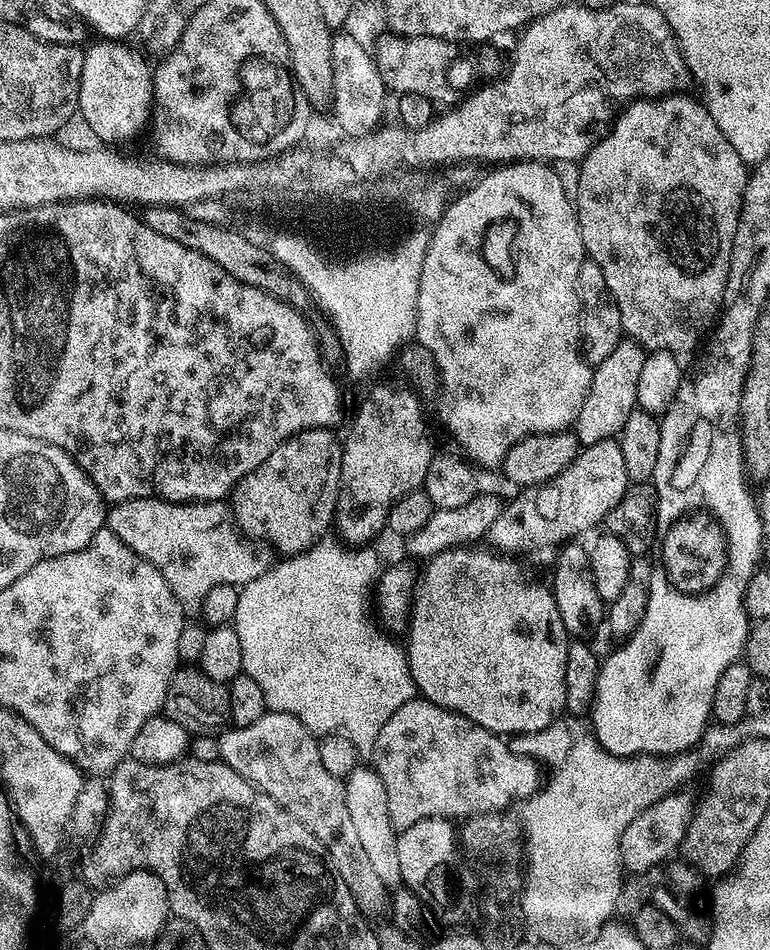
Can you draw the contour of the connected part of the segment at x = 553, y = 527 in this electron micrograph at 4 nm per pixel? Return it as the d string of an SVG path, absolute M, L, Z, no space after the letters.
M619 439L587 445L574 463L562 470L562 474L544 484L517 491L520 493L501 507L487 539L493 540L491 543L504 554L536 552L539 548L555 549L573 538L580 538L595 524L596 527L603 525L606 514L618 506L629 487L626 458L622 456Z

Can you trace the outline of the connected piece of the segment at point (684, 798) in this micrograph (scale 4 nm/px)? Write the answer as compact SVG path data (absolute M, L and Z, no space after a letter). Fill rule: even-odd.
M677 791L652 803L646 810L639 812L623 831L620 849L624 867L629 873L633 875L649 873L650 869L658 864L667 863L674 856L672 854L681 849L696 811L691 798L683 792Z

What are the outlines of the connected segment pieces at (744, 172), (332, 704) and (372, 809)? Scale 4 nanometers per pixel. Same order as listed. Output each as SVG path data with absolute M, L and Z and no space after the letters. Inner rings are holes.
M684 94L637 98L619 109L618 115L611 121L610 127L607 129L609 132L601 140L599 137L589 148L584 159L579 161L580 177L576 180L576 192L574 188L574 207L587 259L598 262L598 266L602 266L602 274L606 274L606 286L610 286L610 294L614 294L614 302L618 302L620 321L624 327L623 335L637 340L648 352L666 350L685 354L684 352L690 351L696 343L698 343L697 345L701 343L700 335L704 331L707 333L713 327L714 321L722 311L732 247L734 246L734 234L738 230L750 168L744 163L738 150L734 150L734 146L730 146L726 134L722 134L722 130L718 130L718 122L714 122L714 118L710 118L708 109L704 107L703 103L695 95L693 95L694 97L680 95Z
M321 537L306 551L281 559L282 562L277 565L274 564L258 579L243 585L240 588L238 607L235 611L232 627L238 634L238 640L242 645L243 673L253 678L254 682L261 687L269 711L286 713L298 718L317 738L328 736L321 741L320 753L324 759L332 760L334 758L336 763L342 764L346 758L351 756L352 745L364 758L371 757L374 743L377 742L378 733L382 730L382 726L386 724L394 711L415 697L416 691L412 675L409 674L408 657L405 649L401 645L399 647L388 635L384 634L370 618L370 610L374 608L374 589L377 587L382 571L382 563L380 564L377 552L372 549L372 546L349 546L342 543L338 538L337 541L330 537ZM342 733L344 733L344 737L341 739L334 737L334 735Z
M371 767L356 768L344 780L344 793L358 839L366 849L378 878L382 878L389 890L399 889L402 884L402 866L398 866L398 833L390 822L390 802L386 802L386 786L382 786L382 778L378 778Z

